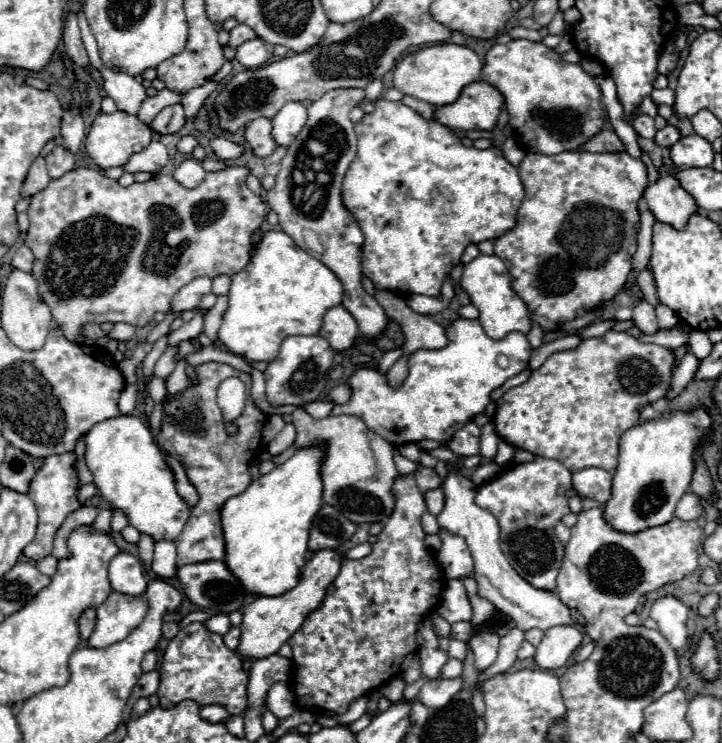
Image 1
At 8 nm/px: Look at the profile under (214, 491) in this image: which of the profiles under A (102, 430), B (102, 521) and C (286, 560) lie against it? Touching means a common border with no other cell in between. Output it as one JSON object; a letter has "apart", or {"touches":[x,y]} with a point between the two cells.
{"A":{"touches":[183,525]},"B":"apart","C":{"touches":[220,520]}}

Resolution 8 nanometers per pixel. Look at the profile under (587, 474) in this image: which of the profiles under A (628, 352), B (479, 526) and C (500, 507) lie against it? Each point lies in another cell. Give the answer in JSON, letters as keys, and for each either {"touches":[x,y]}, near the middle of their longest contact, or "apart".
{"A":{"touches":[593,466]},"B":"apart","C":{"touches":[572,480]}}

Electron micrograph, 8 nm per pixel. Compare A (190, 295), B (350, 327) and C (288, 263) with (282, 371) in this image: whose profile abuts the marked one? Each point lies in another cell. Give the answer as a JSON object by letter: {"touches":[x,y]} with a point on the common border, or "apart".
{"A":"apart","B":{"touches":[327,342]},"C":{"touches":[286,338]}}

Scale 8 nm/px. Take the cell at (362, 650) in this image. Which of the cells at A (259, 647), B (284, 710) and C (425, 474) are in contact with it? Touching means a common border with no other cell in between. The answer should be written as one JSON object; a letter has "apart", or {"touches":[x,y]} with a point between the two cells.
{"A":{"touches":[307,616]},"B":{"touches":[293,695]},"C":{"touches":[416,484]}}

